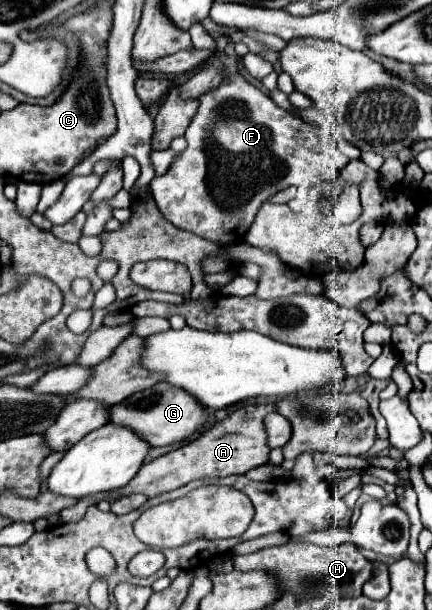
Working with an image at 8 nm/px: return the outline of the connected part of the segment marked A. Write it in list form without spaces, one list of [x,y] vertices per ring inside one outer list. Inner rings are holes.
[[[249,404],[249,406],[237,408],[227,418],[223,418],[215,426],[211,426],[197,440],[143,464],[141,470],[137,472],[137,478],[133,478],[133,482],[129,482],[129,486],[123,486],[117,494],[111,494],[107,500],[117,502],[119,498],[135,494],[135,492],[151,498],[151,496],[159,496],[163,492],[175,490],[179,486],[185,486],[191,480],[245,474],[251,468],[267,464],[269,462],[269,446],[265,440],[267,436],[265,436],[265,428],[263,428],[263,416],[273,410],[275,410],[273,404]]]

